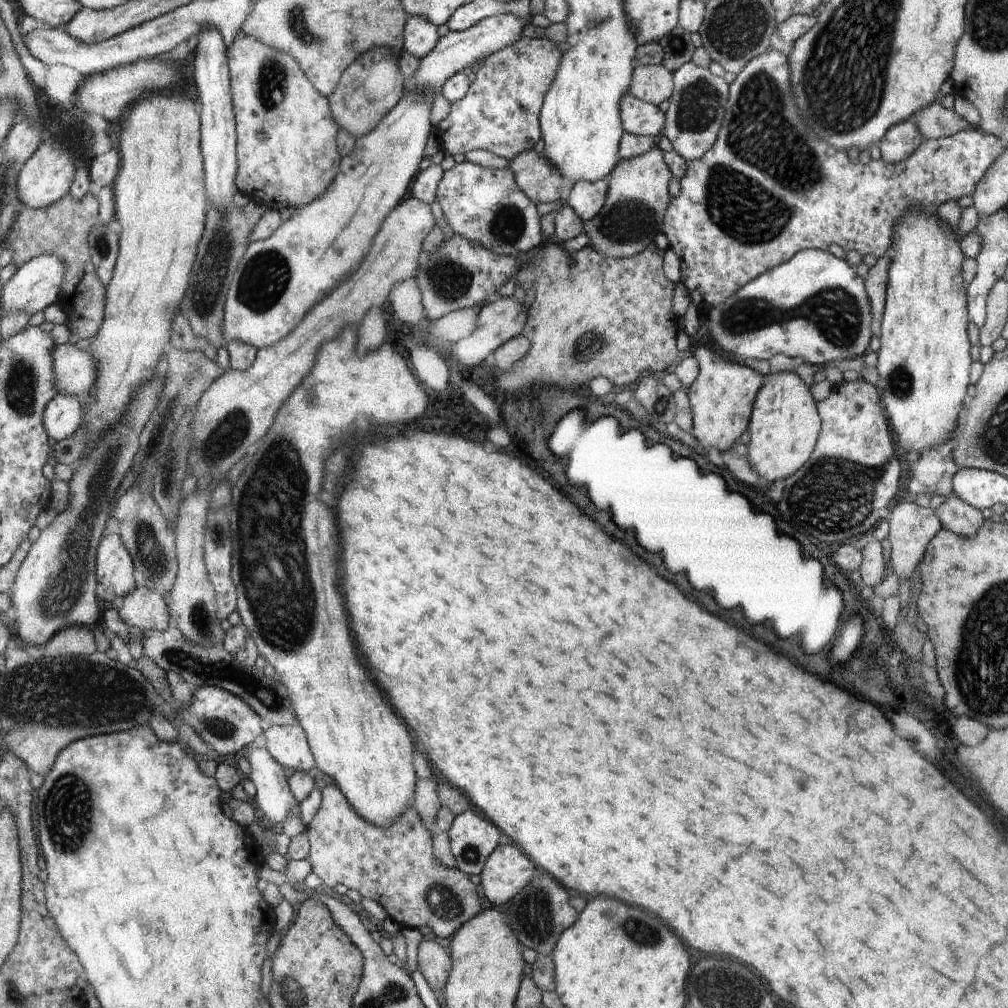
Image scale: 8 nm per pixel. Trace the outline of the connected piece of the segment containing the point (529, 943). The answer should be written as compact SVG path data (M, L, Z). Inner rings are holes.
M539 872L538 877L534 877L522 892L510 899L510 908L505 918L522 948L532 948L538 955L544 956L554 952L562 932L570 928L579 917L579 912L568 903L569 898L570 894L564 885L552 880L550 874Z

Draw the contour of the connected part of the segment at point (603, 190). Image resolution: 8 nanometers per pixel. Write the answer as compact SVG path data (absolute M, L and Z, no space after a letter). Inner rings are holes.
M603 180L595 183L578 181L574 183L568 198L568 204L584 222L594 218L604 206L608 192Z

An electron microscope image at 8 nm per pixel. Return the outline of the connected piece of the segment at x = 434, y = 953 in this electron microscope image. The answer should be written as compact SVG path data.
M420 941L418 947L417 969L424 975L434 992L444 990L450 971L452 961L449 950L444 949L435 941Z

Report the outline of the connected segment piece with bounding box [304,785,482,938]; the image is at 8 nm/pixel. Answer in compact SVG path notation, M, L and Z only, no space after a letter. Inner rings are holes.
M326 786L321 791L321 795L321 805L312 821L305 826L304 834L307 836L308 842L310 843L309 857L307 859L309 860L312 872L314 872L316 876L322 878L322 882L326 884L326 886L330 886L330 888L334 890L334 886L337 884L344 884L344 886L347 886L349 889L359 892L364 898L372 899L380 904L381 907L384 907L388 916L402 928L408 927L419 929L420 927L428 927L434 934L436 934L436 936L438 936L438 938L450 938L450 936L454 936L455 932L466 921L475 917L480 910L482 910L482 902L480 901L480 896L476 892L476 885L470 881L468 876L463 872L460 872L457 868L449 869L443 864L440 864L439 861L435 860L435 856L432 854L433 836L428 832L425 824L422 824L418 813L411 804L409 804L409 807L402 813L402 816L399 816L394 823L388 827L382 828L362 820L362 818L352 810L352 807L348 804L348 801L344 798L344 795L337 786Z

